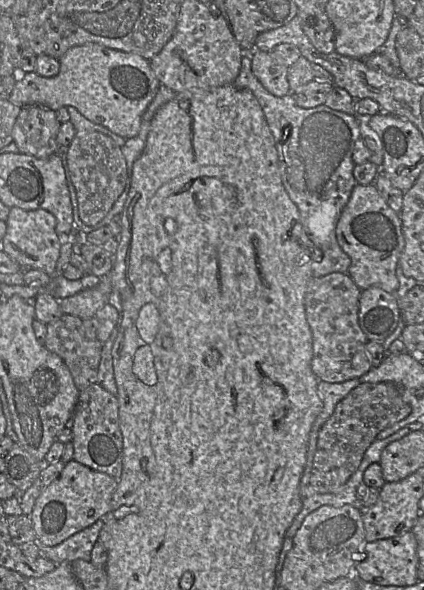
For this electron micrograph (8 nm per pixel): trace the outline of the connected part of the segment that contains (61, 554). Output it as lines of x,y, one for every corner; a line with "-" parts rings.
98,519
91,526
73,534
57,545
39,545
38,554
56,564
71,563
76,559
90,561
92,549
99,538
103,525
103,520

